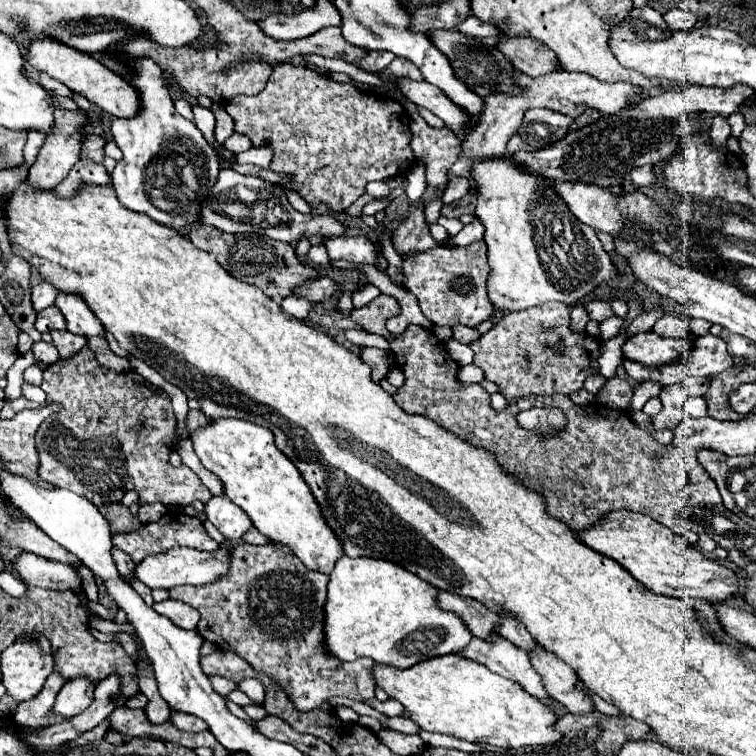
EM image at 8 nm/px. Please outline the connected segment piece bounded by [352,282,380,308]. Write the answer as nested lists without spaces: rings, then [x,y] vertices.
[[[368,282],[366,286],[362,286],[362,288],[358,288],[358,290],[354,292],[354,296],[352,296],[354,308],[362,308],[362,306],[366,306],[366,304],[372,302],[378,294],[380,294],[380,290],[378,290],[374,284]]]

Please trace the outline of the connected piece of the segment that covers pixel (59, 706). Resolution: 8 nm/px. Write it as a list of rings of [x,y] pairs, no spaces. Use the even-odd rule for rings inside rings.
[[[76,676],[76,678],[68,680],[62,686],[62,690],[58,692],[54,710],[64,716],[80,714],[82,710],[86,710],[86,706],[90,706],[92,694],[94,694],[94,682],[90,678]]]

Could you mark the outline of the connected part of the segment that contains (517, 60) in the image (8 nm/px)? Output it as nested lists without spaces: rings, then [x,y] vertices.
[[[500,38],[494,48],[498,52],[502,52],[506,56],[506,60],[516,70],[530,74],[532,78],[560,70],[554,54],[550,54],[550,50],[544,50],[544,46],[536,40],[530,40],[530,38],[518,38],[518,40],[516,38]]]

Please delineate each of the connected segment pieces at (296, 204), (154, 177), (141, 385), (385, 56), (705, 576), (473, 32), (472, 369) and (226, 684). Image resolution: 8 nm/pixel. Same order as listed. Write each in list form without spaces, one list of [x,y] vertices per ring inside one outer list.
[[[284,190],[284,192],[286,192],[286,196],[288,196],[288,200],[290,200],[290,204],[292,204],[294,210],[298,210],[298,212],[302,212],[302,214],[310,214],[310,212],[312,212],[310,206],[308,206],[298,194],[294,194],[294,190]]]
[[[108,46],[100,52],[100,58],[124,64],[132,74],[130,84],[140,96],[140,112],[132,118],[114,118],[110,126],[110,134],[124,154],[112,172],[112,188],[118,200],[126,208],[148,214],[152,220],[168,228],[194,222],[194,214],[198,214],[200,206],[198,196],[210,192],[210,186],[216,182],[220,172],[214,148],[204,140],[194,122],[188,122],[176,112],[164,72],[150,56],[126,60],[120,46]]]
[[[88,344],[74,358],[50,364],[44,370],[44,380],[40,388],[46,392],[46,404],[62,404],[62,410],[58,414],[52,414],[44,422],[36,436],[36,450],[40,456],[38,476],[44,482],[54,484],[56,488],[72,490],[98,508],[102,504],[120,502],[122,490],[136,490],[140,494],[140,504],[160,502],[168,506],[186,506],[194,500],[208,502],[212,498],[210,490],[190,468],[174,468],[168,464],[168,454],[174,450],[172,438],[176,418],[170,406],[170,398],[162,388],[152,386],[136,372],[114,372],[110,368],[104,368],[102,364],[98,364]]]
[[[368,52],[364,58],[354,60],[354,64],[356,64],[358,68],[370,72],[370,74],[378,74],[378,72],[382,72],[394,58],[396,58],[396,56],[390,54],[390,52]]]
[[[618,510],[604,516],[598,524],[582,530],[578,538],[596,552],[616,560],[624,566],[644,588],[662,596],[676,598],[702,598],[708,602],[724,602],[738,594],[740,578],[730,568],[706,558],[700,550],[690,546],[684,536],[674,534],[670,528],[658,524],[650,516]]]
[[[468,16],[456,28],[458,28],[458,32],[462,32],[466,36],[496,36],[498,34],[498,28],[494,24],[484,24],[482,20],[478,20],[474,16]]]
[[[468,364],[468,366],[460,366],[458,368],[458,376],[456,378],[458,378],[460,384],[478,384],[484,378],[484,374],[482,374],[482,370],[478,370],[478,366]]]
[[[208,676],[208,678],[220,696],[228,696],[232,690],[236,690],[236,684],[228,678],[222,678],[222,676]]]

